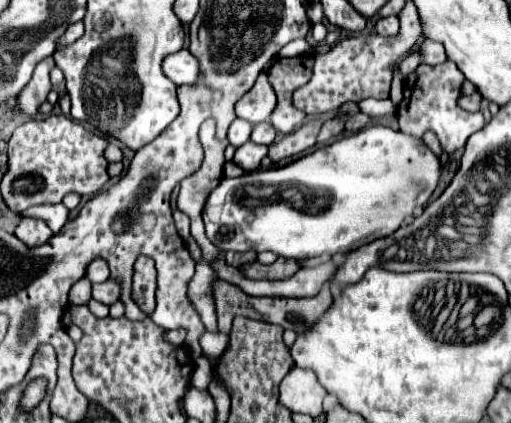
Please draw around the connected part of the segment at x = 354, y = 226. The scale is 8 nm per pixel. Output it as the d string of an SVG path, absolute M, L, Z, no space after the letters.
M371 125L367 129L361 129L359 133L351 135L351 137L345 137L345 139L339 139L327 147L321 147L289 165L283 165L283 167L273 167L273 169L259 169L259 171L251 171L251 173L243 173L241 177L235 177L235 179L221 179L221 183L211 191L211 195L207 197L207 203L205 203L205 209L203 209L203 221L205 221L205 233L209 237L209 241L221 249L221 251L273 251L285 259L311 259L311 257L321 257L321 255L335 255L335 253L349 253L349 251L355 251L359 249L361 245L367 245L375 239L381 239L381 237L387 237L391 235L393 231L399 229L399 225L403 223L405 215L411 215L415 207L419 205L425 205L429 201L429 197L433 195L435 187L437 187L437 181L441 177L441 161L439 157L421 141L421 139L415 139L415 137L409 137L401 131L393 131L391 127L383 127L383 125Z

